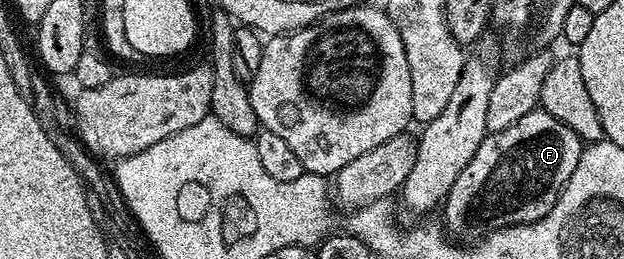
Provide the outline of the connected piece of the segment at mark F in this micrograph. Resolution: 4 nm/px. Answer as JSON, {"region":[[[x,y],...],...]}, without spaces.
{"region":[[[540,107],[516,119],[516,123],[504,127],[504,131],[487,133],[468,167],[460,171],[448,191],[444,202],[445,232],[454,239],[481,239],[496,229],[544,219],[568,179],[572,179],[583,148],[584,142],[572,127],[560,123],[556,115],[548,115],[548,111]]]}

